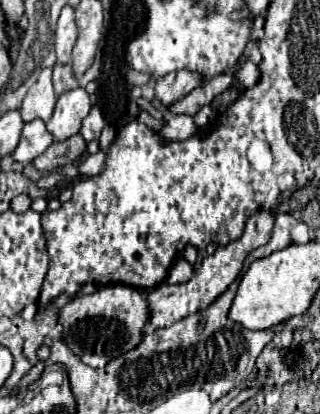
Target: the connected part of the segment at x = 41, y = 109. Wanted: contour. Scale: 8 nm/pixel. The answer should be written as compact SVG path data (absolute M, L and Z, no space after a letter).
M44 68L36 84L28 90L22 102L22 120L32 122L36 118L48 122L56 104L56 94L52 90L52 68Z

